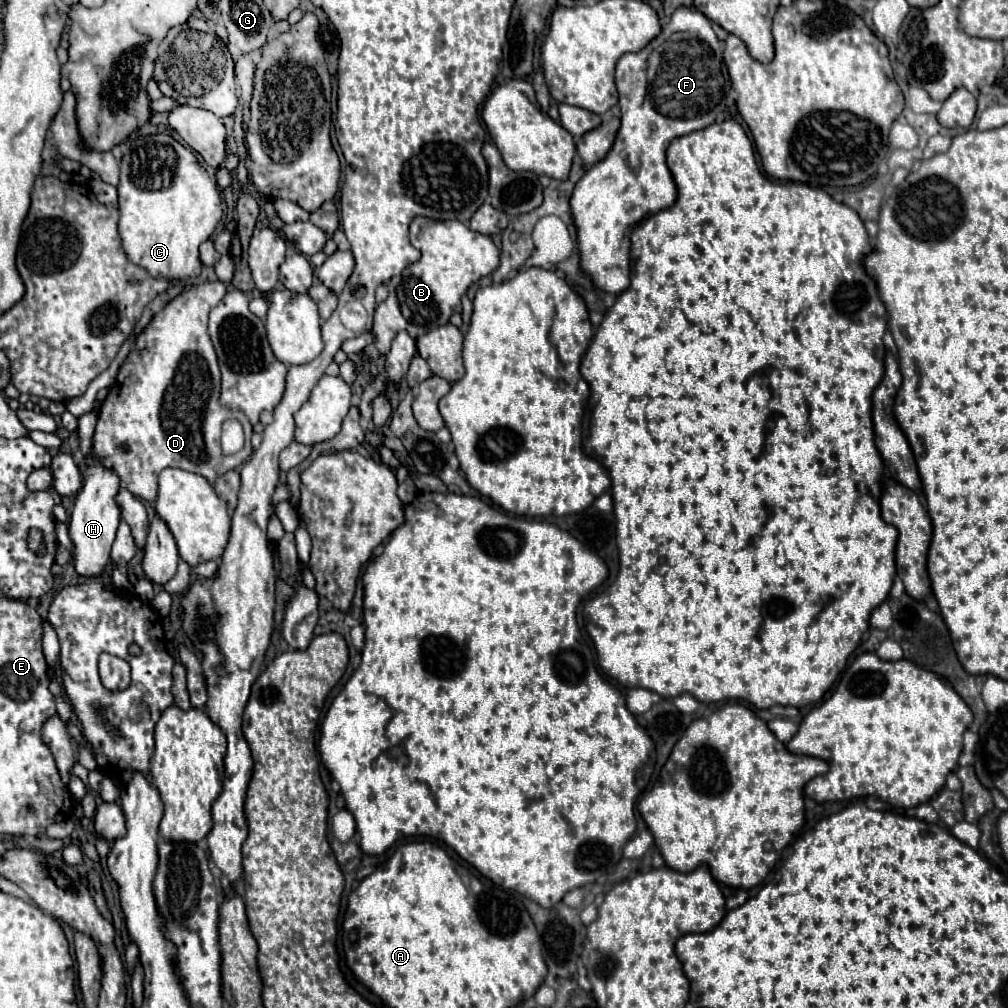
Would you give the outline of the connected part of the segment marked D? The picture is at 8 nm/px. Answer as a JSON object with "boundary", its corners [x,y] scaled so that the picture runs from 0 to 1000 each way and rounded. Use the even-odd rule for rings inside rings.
{"boundary":[[[219,279],[184,283],[184,287],[174,297],[170,297],[158,311],[152,313],[150,320],[136,334],[134,346],[120,362],[106,396],[100,400],[98,420],[92,434],[92,447],[98,451],[98,455],[102,455],[102,459],[106,459],[106,463],[114,463],[120,479],[134,493],[154,497],[156,475],[164,463],[176,463],[201,471],[209,481],[213,481],[217,471],[239,463],[249,453],[249,420],[239,408],[227,408],[217,402],[219,372],[215,352],[205,330],[207,309],[223,295],[223,291],[225,285]],[[225,416],[235,416],[243,426],[243,443],[227,453],[219,449],[219,422]]]}

